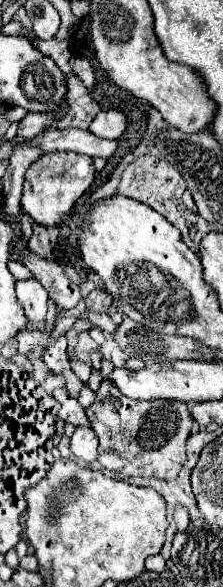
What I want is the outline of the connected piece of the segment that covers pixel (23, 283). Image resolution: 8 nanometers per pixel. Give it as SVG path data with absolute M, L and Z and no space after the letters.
M28 278L28 280L16 280L16 298L22 304L28 320L32 324L44 324L46 318L46 302L48 302L48 294L46 290L40 286L38 280Z

